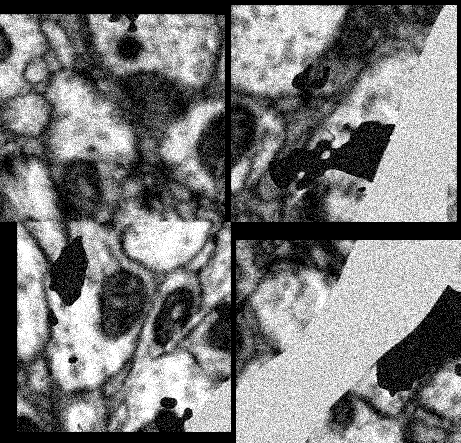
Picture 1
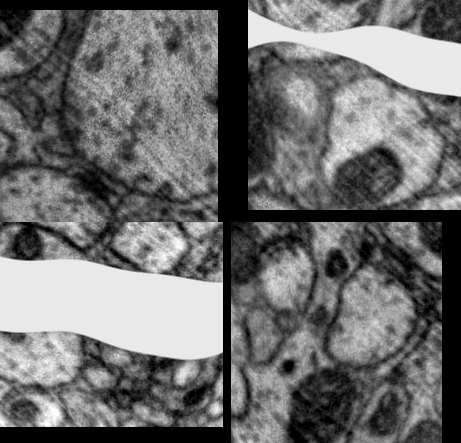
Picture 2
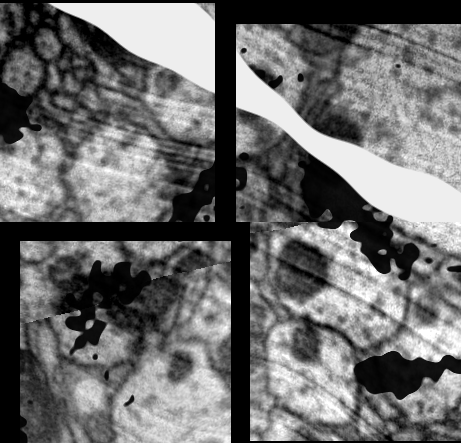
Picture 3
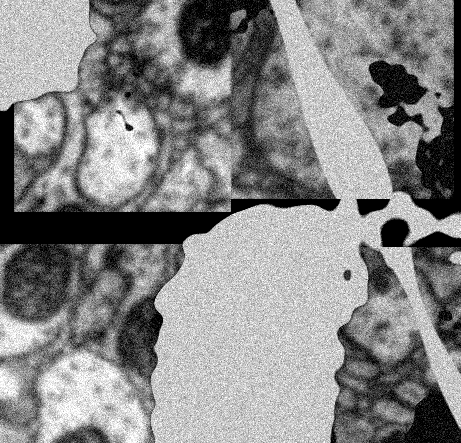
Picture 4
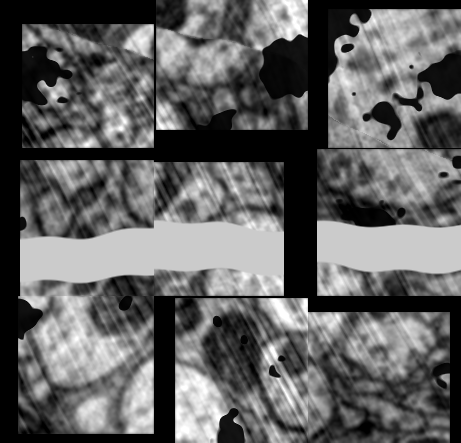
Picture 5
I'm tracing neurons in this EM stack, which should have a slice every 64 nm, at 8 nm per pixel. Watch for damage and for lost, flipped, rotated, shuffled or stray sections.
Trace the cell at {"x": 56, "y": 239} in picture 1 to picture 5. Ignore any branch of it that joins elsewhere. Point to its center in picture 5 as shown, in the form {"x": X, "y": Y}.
{"x": 55, "y": 216}

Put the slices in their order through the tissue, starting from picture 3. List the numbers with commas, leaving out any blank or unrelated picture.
3, 5, 4, 2, 1

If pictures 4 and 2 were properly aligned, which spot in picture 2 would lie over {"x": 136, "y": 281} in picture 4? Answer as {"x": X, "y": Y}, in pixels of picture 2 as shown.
{"x": 408, "y": 404}

